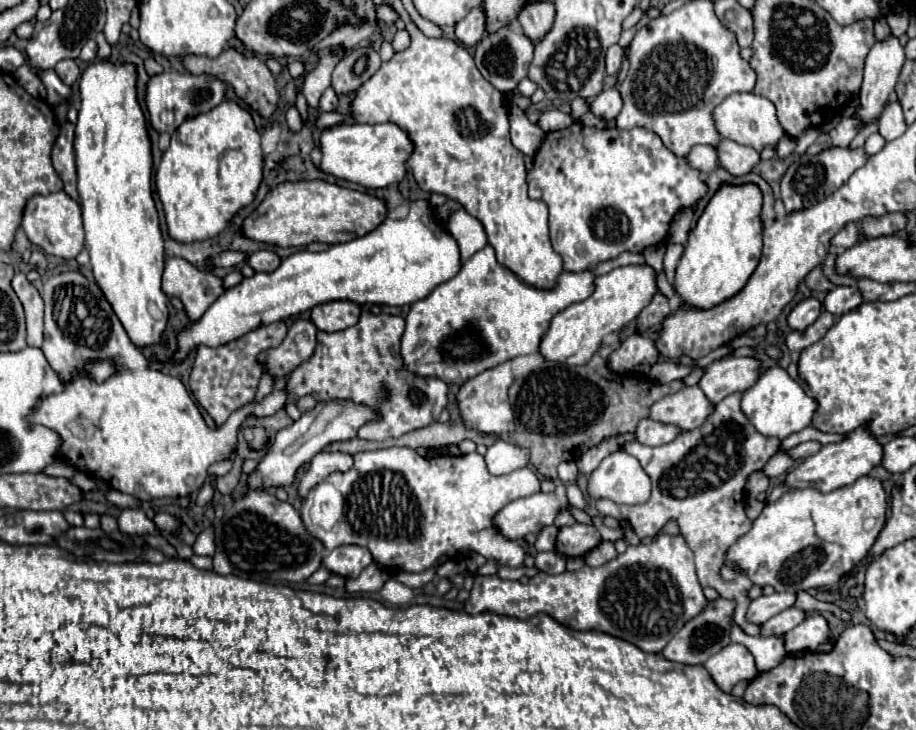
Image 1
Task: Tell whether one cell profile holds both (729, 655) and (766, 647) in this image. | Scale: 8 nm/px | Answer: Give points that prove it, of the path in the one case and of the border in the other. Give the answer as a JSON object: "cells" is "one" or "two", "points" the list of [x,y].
{"cells":"two","points":[[732,642],[741,644],[750,651],[750,654],[752,654],[752,656],[754,657],[756,668],[758,669],[759,673]]}

